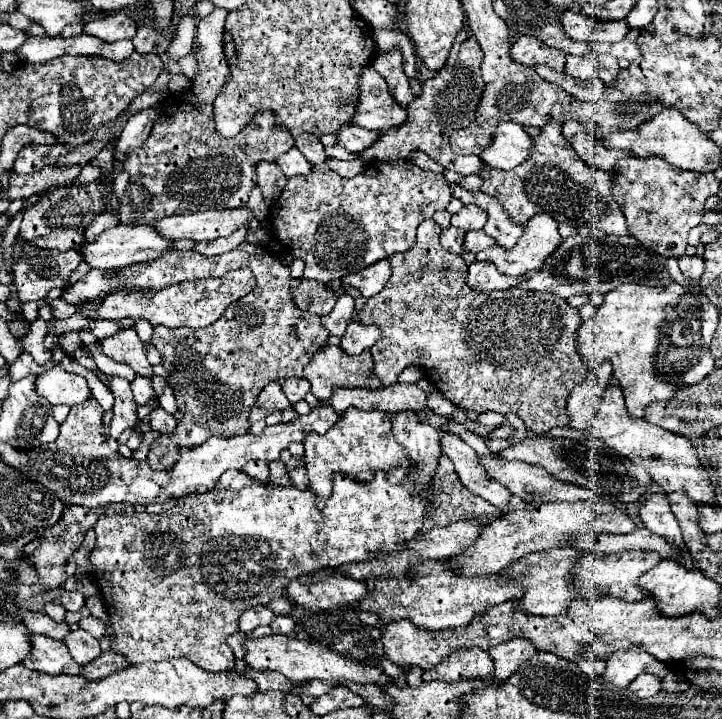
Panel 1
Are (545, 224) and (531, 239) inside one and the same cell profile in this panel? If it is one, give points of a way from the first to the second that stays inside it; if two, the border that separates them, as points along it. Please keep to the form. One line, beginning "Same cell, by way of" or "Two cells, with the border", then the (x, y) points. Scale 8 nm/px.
Same cell, by way of (541, 236)

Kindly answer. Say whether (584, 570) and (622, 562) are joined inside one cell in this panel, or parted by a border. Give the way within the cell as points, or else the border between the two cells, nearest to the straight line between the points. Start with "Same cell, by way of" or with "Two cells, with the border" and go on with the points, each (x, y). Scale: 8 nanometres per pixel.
Same cell, by way of (602, 577)

